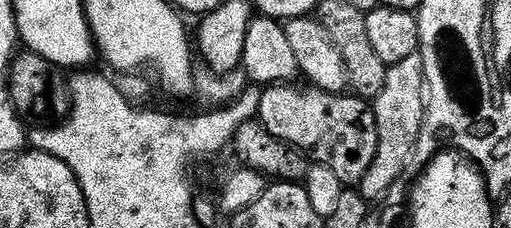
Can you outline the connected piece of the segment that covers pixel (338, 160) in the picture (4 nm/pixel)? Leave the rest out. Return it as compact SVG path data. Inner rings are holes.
M297 83L265 84L260 89L260 98L256 108L255 120L270 131L278 139L299 149L309 162L325 165L338 175L341 186L359 186L362 175L366 175L366 167L370 167L370 159L374 159L374 147L378 147L378 127L374 123L374 111L371 104L363 97L351 92L328 93L325 89L309 87Z

